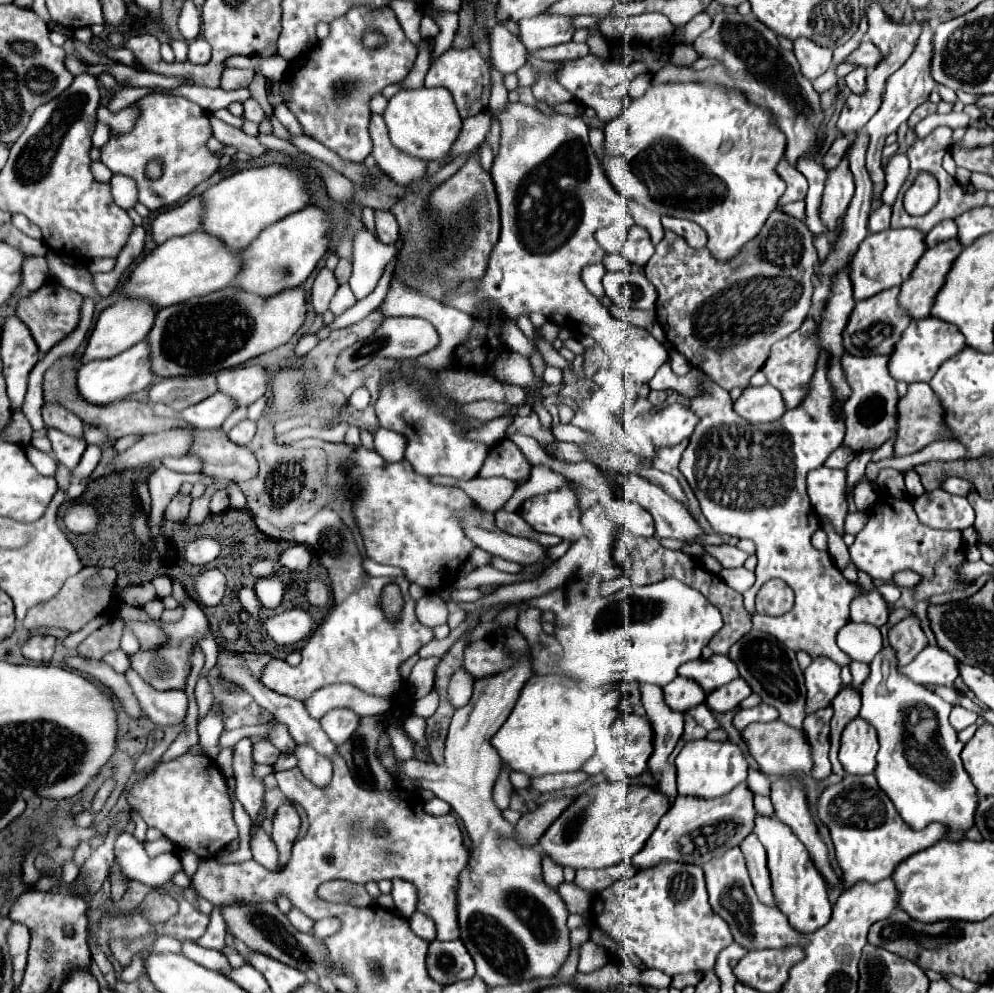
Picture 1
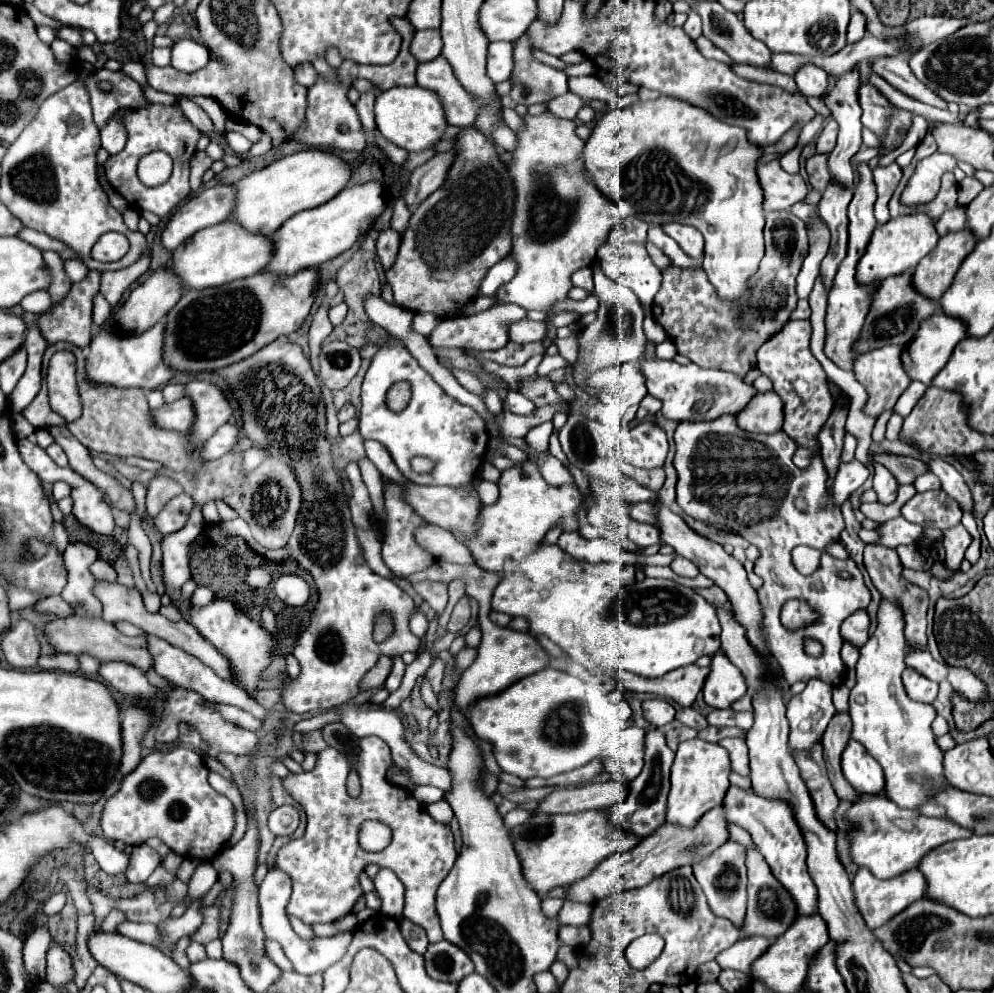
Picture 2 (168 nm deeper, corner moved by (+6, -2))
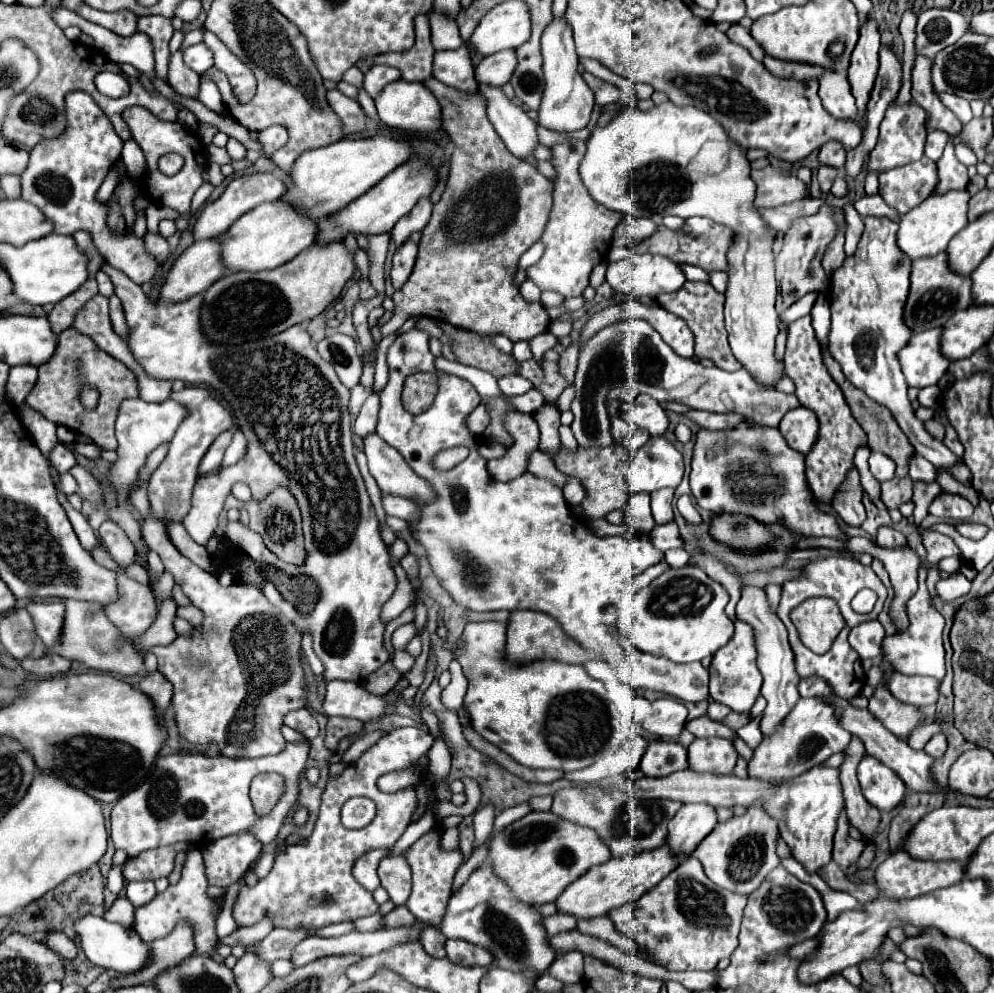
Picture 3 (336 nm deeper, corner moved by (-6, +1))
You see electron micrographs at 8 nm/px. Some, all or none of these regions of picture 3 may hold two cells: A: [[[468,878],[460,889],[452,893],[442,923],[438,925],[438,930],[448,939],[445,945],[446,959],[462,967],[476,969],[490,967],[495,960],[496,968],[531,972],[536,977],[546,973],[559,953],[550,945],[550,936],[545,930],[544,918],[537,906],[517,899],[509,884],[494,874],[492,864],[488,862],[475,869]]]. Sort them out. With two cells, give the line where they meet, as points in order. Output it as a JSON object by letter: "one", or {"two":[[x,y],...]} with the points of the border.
{"A":{"two":[[448,939],[461,938],[482,946],[494,959]]}}

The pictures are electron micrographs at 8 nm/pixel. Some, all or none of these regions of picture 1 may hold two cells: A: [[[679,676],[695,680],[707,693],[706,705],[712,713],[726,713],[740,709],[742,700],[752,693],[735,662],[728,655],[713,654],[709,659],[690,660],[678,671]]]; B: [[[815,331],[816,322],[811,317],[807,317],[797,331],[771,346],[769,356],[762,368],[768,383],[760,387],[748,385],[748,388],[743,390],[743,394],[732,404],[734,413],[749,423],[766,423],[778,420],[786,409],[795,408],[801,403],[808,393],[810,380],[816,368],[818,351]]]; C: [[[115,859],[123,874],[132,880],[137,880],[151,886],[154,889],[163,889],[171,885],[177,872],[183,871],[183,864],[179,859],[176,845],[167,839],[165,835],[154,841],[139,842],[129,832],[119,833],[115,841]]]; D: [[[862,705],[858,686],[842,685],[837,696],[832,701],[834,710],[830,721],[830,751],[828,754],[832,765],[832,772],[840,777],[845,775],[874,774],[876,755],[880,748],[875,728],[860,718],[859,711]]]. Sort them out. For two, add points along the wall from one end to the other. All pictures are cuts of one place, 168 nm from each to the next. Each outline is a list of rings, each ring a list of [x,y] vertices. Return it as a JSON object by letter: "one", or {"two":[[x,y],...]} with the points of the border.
{"A":{"two":[[739,677],[713,689],[707,694]]},"B":{"two":[[767,383],[770,383],[781,394],[785,409]]},"C":{"two":[[144,843],[145,850],[152,856],[167,851],[176,852]]},"D":{"two":[[858,715],[853,717],[844,726],[840,735],[837,756],[846,774]]}}

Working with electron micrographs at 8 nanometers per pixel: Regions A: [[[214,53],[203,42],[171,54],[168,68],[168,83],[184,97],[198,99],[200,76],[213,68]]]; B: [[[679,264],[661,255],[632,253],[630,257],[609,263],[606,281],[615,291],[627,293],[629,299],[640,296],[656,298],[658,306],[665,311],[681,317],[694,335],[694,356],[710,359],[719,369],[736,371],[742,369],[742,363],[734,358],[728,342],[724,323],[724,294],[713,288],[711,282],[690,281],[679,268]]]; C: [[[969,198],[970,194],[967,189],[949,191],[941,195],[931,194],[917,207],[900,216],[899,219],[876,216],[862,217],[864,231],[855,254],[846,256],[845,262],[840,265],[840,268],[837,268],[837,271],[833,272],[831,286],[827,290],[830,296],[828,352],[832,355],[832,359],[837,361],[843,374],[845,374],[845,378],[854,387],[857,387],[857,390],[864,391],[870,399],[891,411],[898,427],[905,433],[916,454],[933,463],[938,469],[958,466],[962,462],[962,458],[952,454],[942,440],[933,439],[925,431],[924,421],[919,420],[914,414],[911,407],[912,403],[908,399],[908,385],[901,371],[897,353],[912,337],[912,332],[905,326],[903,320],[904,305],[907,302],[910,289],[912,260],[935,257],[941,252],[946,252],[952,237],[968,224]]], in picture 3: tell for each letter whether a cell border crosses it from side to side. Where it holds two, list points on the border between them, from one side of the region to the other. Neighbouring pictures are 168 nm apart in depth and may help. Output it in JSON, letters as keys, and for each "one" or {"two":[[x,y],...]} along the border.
{"A":{"two":[[182,51],[181,58],[183,62],[200,75]]},"B":{"two":[[686,280],[676,290],[661,293],[655,297]]},"C":{"two":[[898,219],[895,236],[896,245],[904,254],[912,259]]}}

